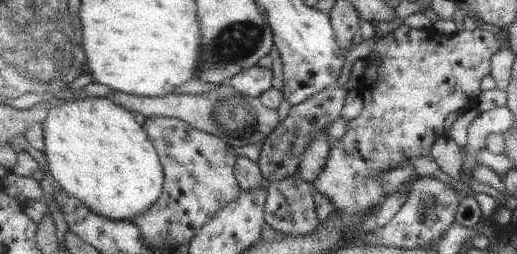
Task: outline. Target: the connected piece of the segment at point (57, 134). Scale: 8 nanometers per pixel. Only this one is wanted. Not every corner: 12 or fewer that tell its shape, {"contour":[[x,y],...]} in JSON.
{"contour":[[111,98],[43,121],[55,185],[128,220],[165,172],[136,114]]}

